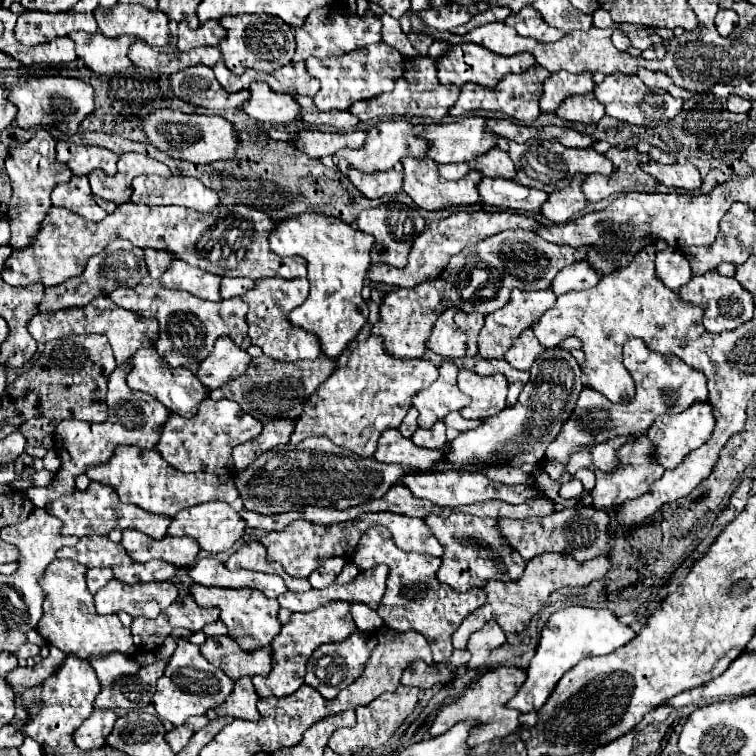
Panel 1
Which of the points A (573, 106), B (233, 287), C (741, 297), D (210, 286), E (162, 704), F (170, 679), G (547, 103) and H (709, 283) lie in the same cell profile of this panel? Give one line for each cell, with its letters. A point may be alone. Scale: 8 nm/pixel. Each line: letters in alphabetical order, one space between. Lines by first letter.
A
B
C H
D
E F
G

